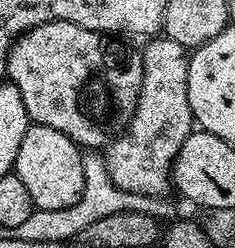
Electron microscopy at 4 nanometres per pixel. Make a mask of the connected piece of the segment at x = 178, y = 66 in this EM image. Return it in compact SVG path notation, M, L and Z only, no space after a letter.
M153 37L142 49L144 75L136 110L128 128L108 143L102 157L110 180L125 192L163 198L172 186L172 165L188 137L194 133L192 109L188 99L189 51L174 40Z

